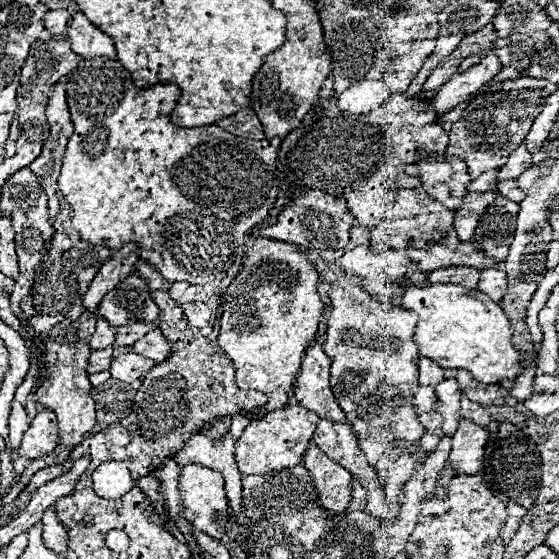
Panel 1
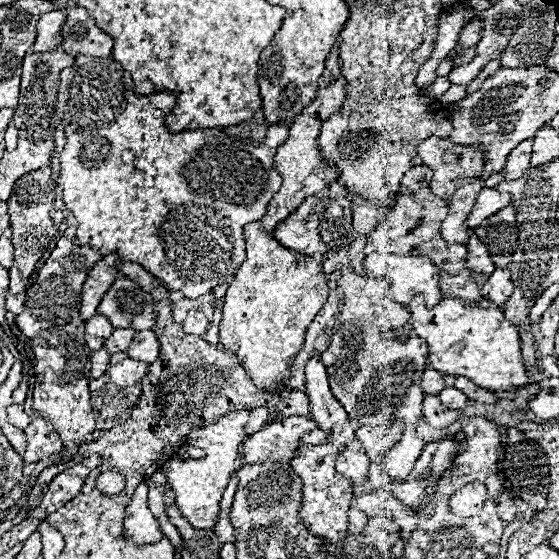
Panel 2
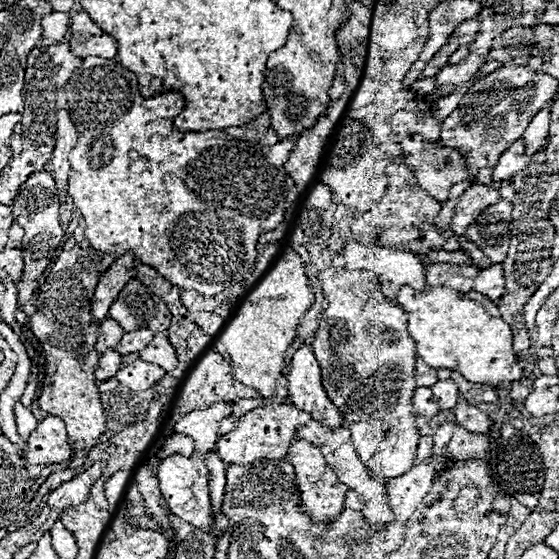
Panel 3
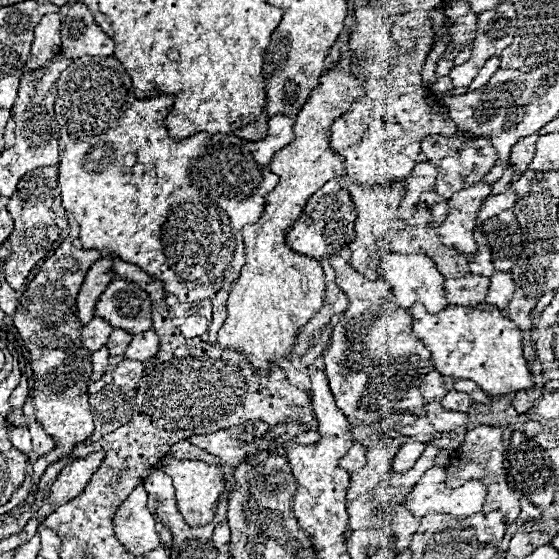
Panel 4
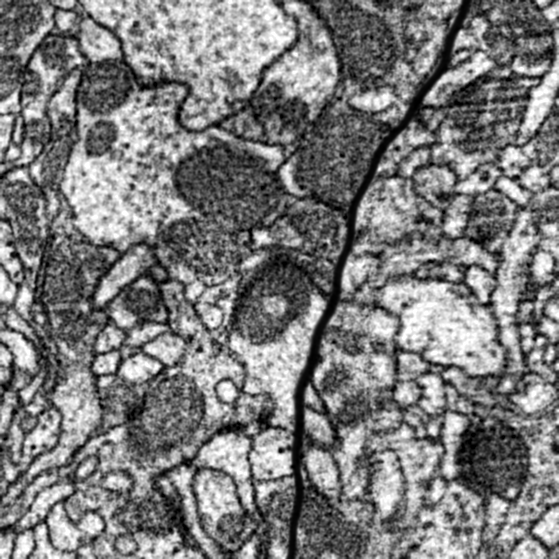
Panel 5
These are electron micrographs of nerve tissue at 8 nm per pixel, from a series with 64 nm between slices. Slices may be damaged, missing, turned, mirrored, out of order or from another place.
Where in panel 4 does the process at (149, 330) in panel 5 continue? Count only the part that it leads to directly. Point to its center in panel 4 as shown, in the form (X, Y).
(119, 340)

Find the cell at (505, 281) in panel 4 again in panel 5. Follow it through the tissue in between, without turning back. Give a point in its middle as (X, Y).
(482, 284)

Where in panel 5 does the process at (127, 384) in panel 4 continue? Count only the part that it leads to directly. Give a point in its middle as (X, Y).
(137, 368)

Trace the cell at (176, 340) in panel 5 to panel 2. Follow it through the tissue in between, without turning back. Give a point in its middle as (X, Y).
(146, 348)

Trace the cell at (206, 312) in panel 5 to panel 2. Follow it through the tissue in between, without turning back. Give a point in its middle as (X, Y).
(196, 323)

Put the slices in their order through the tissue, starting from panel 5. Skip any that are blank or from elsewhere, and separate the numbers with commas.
5, 1, 3, 2, 4

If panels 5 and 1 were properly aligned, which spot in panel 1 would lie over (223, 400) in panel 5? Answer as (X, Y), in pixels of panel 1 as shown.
(212, 396)

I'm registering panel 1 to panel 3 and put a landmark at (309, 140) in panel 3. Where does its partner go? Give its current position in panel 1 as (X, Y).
(296, 134)

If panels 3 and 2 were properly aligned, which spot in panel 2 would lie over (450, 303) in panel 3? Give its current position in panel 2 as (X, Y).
(457, 306)

